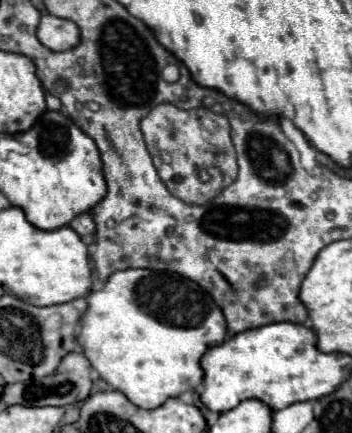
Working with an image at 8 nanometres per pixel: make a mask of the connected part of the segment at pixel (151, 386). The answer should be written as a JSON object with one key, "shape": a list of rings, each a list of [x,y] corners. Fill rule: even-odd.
{"shape":[[[145,268],[115,272],[103,290],[95,290],[87,296],[87,304],[89,308],[81,318],[81,334],[77,340],[83,344],[85,356],[99,376],[139,408],[157,408],[167,398],[177,398],[183,392],[197,388],[203,382],[201,356],[209,348],[223,344],[227,336],[225,316],[211,294],[197,282],[173,272]]]}

